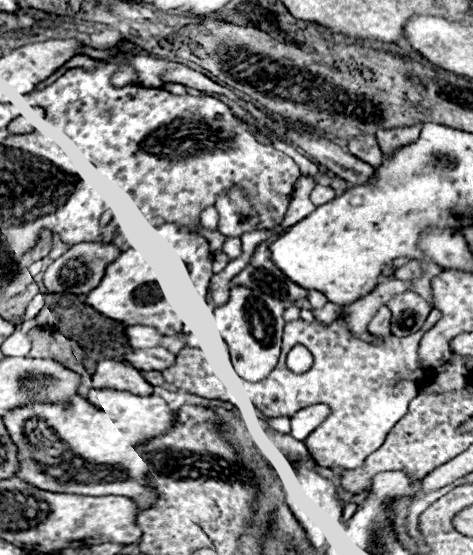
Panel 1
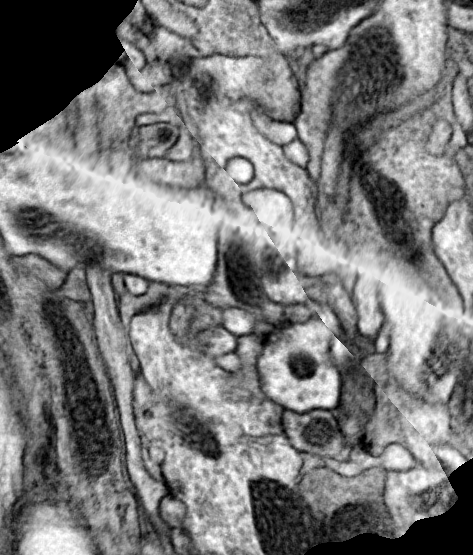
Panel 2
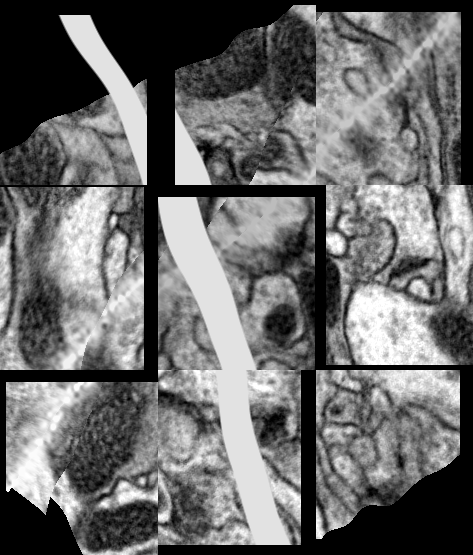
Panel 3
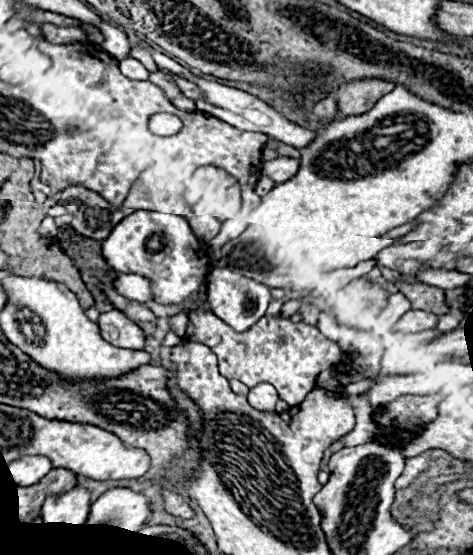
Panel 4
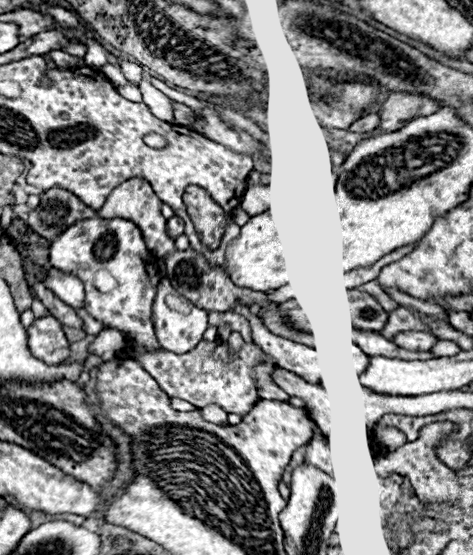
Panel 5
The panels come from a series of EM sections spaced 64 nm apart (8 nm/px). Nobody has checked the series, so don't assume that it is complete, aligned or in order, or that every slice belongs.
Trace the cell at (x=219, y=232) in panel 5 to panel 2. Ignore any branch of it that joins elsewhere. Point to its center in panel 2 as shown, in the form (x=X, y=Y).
(x=179, y=315)

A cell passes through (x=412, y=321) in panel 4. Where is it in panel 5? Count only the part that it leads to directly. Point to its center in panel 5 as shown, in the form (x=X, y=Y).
(x=417, y=342)

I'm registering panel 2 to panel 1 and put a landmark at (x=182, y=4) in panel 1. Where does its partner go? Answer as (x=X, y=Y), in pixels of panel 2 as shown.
(x=81, y=527)

